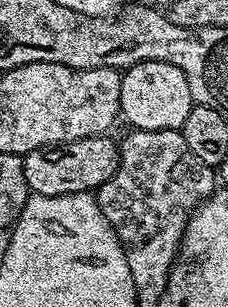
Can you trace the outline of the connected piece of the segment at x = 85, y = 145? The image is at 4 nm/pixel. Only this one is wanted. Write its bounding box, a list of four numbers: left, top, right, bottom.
[22,134,119,197]

